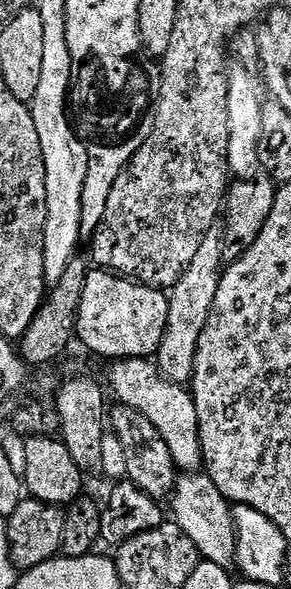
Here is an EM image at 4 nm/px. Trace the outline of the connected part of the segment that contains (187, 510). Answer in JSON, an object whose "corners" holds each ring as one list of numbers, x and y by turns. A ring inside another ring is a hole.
{"corners":[[183,472,176,477,175,492,169,499,169,505,175,515,175,525,193,540,200,559,228,568,236,565,235,561,235,516,232,503,213,484,206,472]]}

